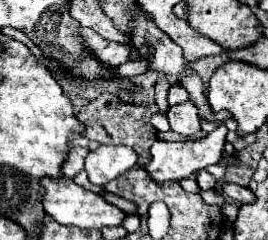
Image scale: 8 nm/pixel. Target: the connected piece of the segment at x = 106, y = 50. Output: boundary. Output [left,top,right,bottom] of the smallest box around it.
[80,28,136,66]

